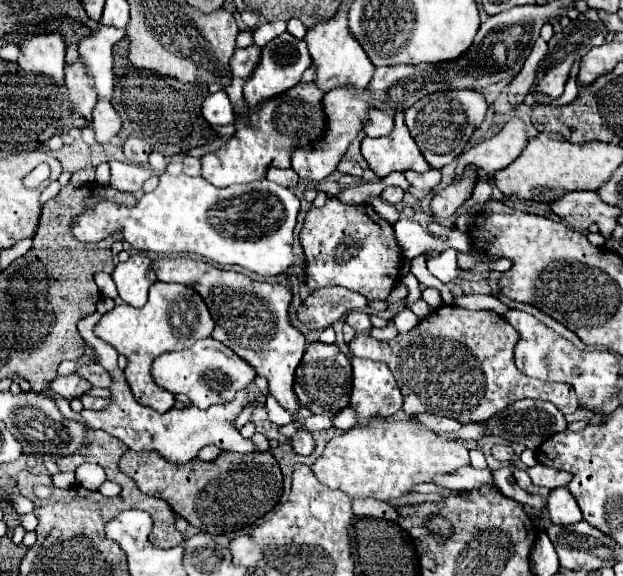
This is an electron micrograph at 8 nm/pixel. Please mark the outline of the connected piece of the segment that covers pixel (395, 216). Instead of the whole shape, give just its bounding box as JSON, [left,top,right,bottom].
[367,197,399,224]

